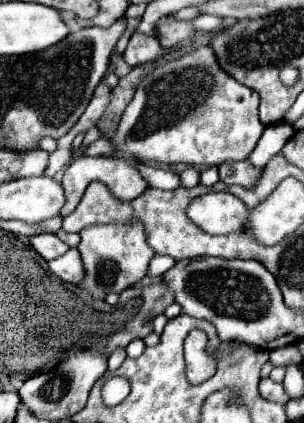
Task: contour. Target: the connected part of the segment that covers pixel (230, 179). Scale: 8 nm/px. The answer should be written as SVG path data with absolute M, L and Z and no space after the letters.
M226 161L226 165L218 167L220 181L226 185L242 185L252 187L262 175L260 169L254 169L248 161Z

